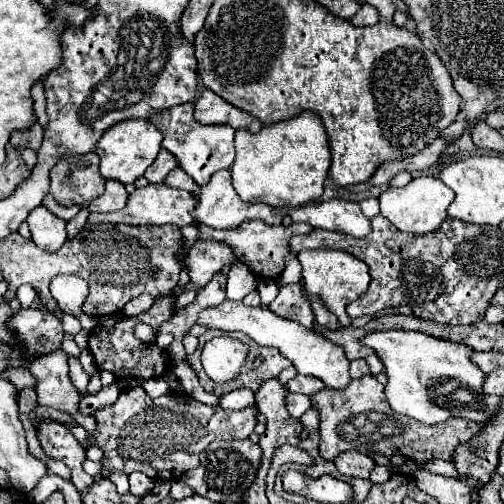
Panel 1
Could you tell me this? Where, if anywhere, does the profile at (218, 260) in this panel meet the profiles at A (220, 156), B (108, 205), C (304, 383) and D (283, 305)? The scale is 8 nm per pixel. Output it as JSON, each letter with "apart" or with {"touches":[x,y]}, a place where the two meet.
{"A":"apart","B":"apart","C":"apart","D":"apart"}

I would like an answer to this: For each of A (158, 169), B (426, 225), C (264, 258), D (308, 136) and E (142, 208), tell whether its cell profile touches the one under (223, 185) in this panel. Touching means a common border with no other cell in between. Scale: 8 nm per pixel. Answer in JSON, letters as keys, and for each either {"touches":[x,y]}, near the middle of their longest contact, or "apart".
{"A":{"touches":[169,172]},"B":"apart","C":{"touches":[236,225]},"D":{"touches":[246,201]},"E":{"touches":[185,191]}}

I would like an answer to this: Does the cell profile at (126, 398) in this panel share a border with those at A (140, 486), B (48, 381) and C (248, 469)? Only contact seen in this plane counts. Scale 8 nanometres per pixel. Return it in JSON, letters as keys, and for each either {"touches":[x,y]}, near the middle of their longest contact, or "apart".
{"A":{"touches":[142,473]},"B":{"touches":[95,424]},"C":{"touches":[206,447]}}

